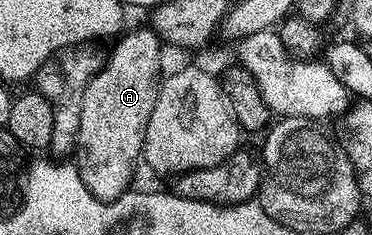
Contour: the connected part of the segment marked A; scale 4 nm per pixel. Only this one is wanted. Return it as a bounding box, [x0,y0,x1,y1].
[74,28,161,202]

